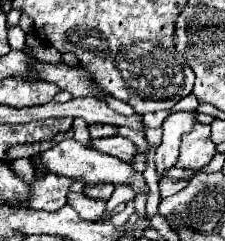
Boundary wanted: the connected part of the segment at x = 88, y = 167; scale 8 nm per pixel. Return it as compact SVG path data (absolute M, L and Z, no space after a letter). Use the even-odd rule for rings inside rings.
M68 138L68 140L62 140L58 142L54 148L46 150L42 154L42 164L46 166L48 172L52 174L60 174L60 176L68 176L68 178L76 178L78 182L110 182L110 184L128 184L132 186L136 192L142 192L142 190L148 190L146 182L144 182L144 176L136 170L130 168L130 164L118 160L118 158L112 158L108 154L100 154L98 150L92 150L92 148L86 148L82 146L80 142L76 142L74 138Z

